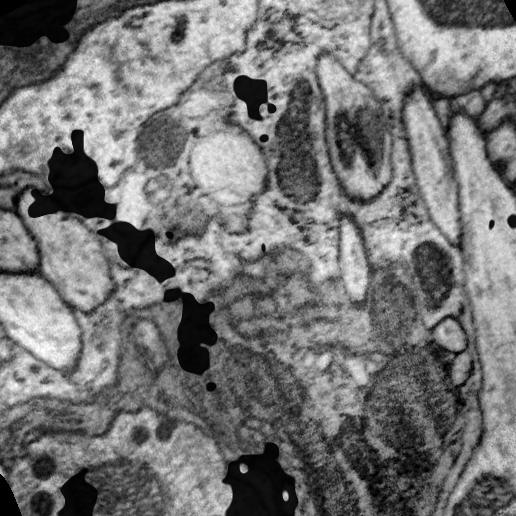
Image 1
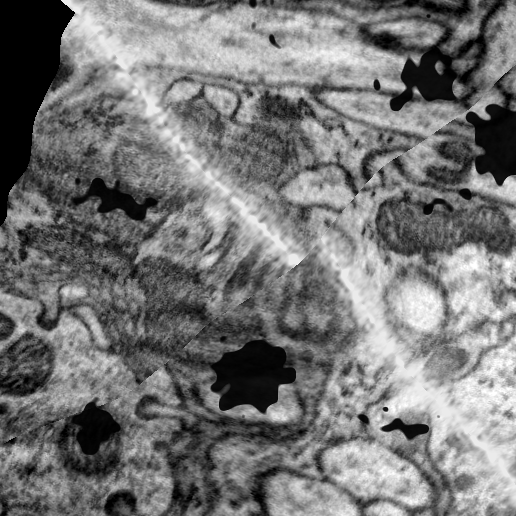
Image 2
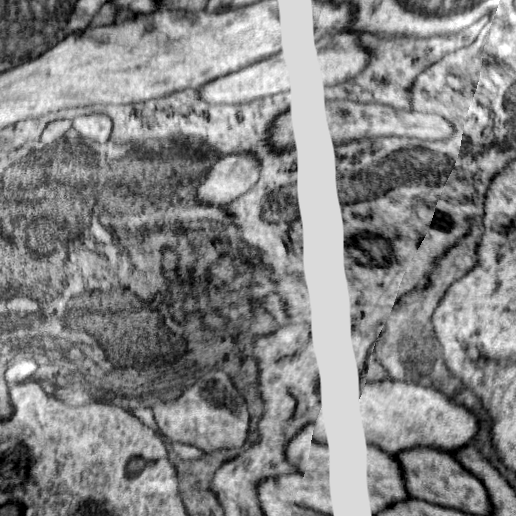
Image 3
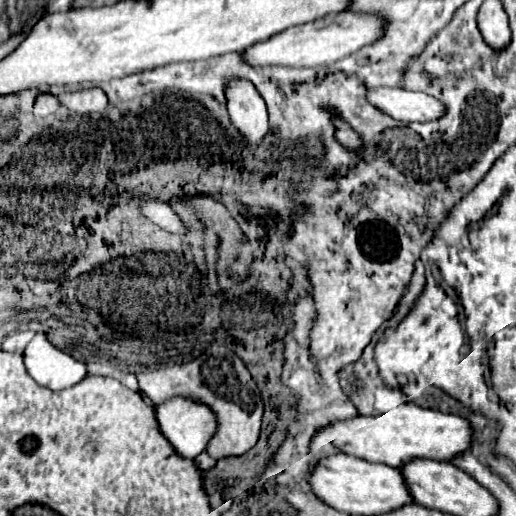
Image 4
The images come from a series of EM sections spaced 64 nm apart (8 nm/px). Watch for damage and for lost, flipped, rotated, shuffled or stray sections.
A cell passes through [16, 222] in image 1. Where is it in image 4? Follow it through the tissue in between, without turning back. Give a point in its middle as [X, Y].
[440, 487]

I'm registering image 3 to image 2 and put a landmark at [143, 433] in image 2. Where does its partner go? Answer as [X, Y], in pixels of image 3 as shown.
[138, 492]

